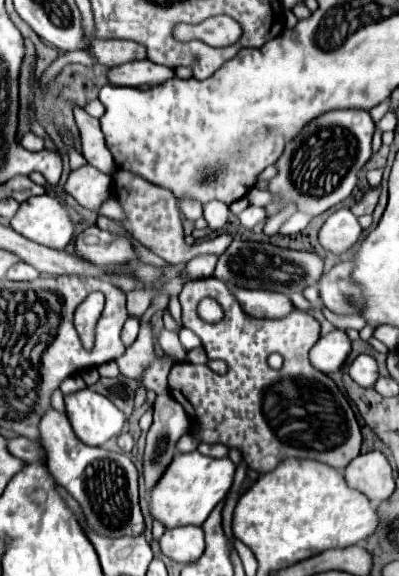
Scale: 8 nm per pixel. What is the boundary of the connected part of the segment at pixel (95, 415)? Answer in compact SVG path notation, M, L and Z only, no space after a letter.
M86 389L64 397L66 417L80 441L98 447L108 439L118 437L126 415L104 395Z

